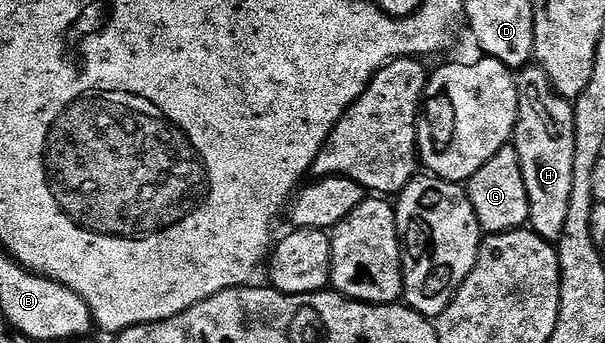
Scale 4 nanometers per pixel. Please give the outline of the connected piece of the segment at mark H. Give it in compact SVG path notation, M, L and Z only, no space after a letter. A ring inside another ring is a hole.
M537 64L523 67L517 74L519 111L515 125L513 145L521 156L521 176L525 176L525 192L529 196L530 229L540 234L546 242L558 243L565 232L565 219L569 216L569 192L573 192L573 140L575 139L574 105L556 93L551 81Z

